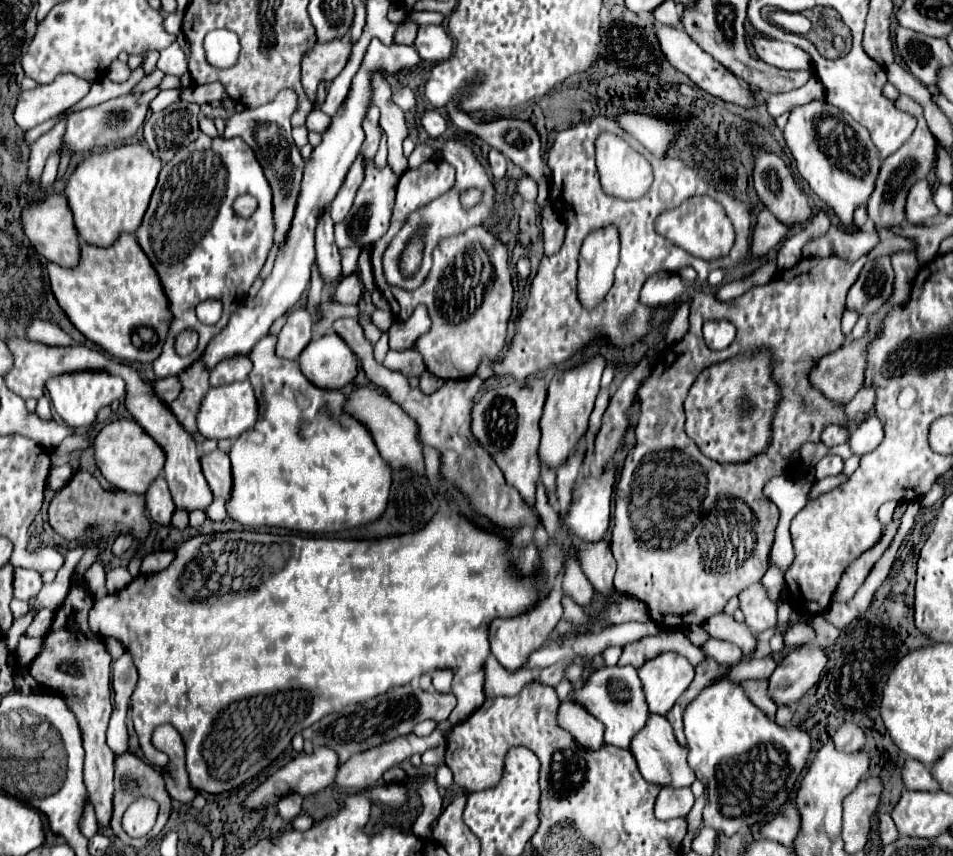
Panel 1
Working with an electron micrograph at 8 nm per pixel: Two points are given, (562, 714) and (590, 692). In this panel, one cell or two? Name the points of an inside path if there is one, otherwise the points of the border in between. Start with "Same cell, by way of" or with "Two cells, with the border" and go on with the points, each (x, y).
Two cells, with the border (572, 697), (577, 703), (585, 707), (593, 717), (596, 717), (605, 725), (606, 737), (604, 738), (604, 744)

